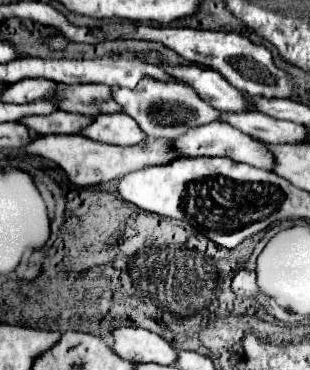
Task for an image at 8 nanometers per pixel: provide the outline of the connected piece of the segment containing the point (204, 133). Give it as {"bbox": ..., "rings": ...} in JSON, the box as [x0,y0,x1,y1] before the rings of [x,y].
{"bbox":[173,121,273,169],"rings":[[[213,121],[209,125],[197,125],[193,129],[187,129],[181,137],[173,139],[173,153],[177,153],[179,157],[229,157],[233,161],[241,161],[259,169],[273,167],[273,157],[261,141],[255,141],[253,137],[241,133],[239,129],[233,129],[223,121]]]}

